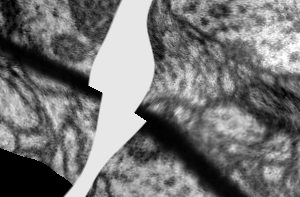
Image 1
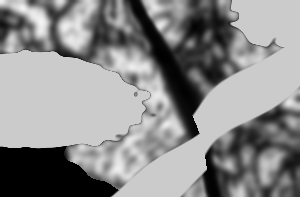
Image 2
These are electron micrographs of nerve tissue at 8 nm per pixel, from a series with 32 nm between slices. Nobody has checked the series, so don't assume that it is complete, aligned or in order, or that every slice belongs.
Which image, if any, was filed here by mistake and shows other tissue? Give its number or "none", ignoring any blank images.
none

